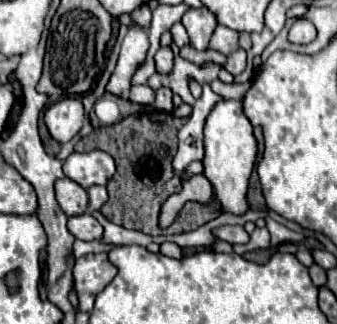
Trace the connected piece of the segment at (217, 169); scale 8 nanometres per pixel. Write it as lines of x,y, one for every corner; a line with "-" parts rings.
220,99
214,109
210,111
206,125
204,125
204,173
210,177
210,183
214,185
214,193
222,197
222,205
230,209
230,213
244,213
246,211
246,189
248,179
254,169
256,157
258,157
258,143
254,137
252,123
244,115
242,101
236,99

